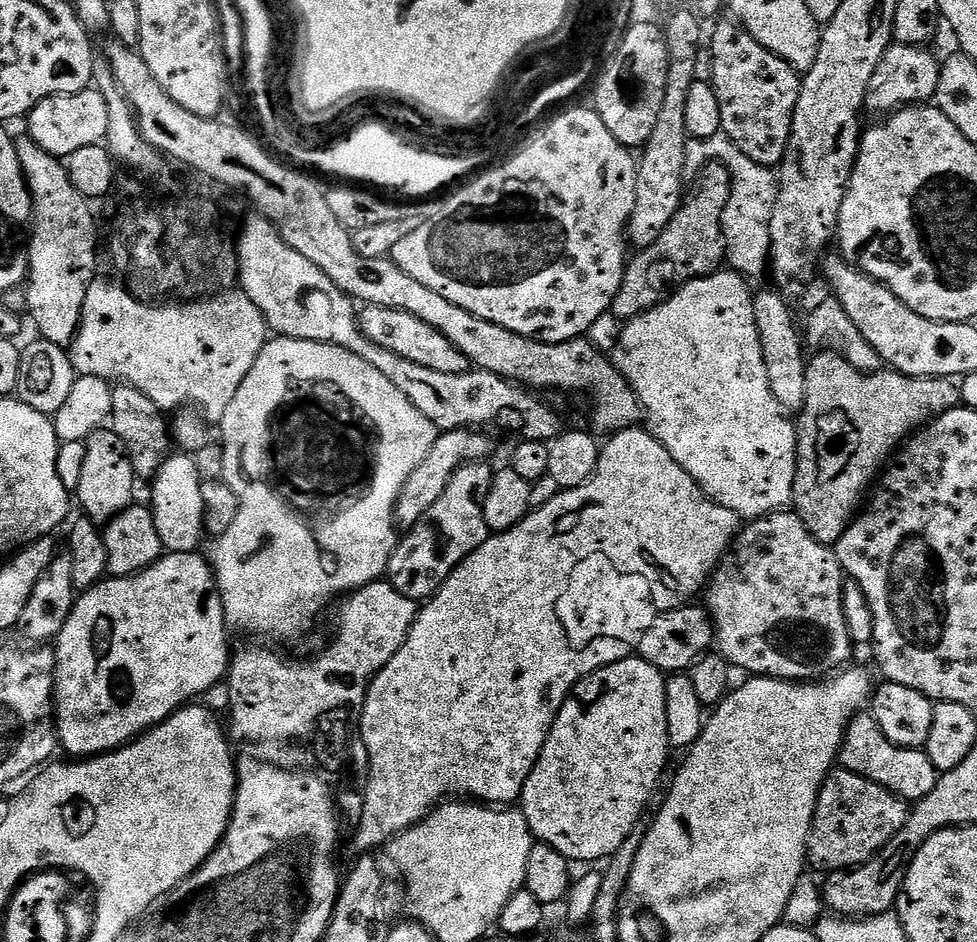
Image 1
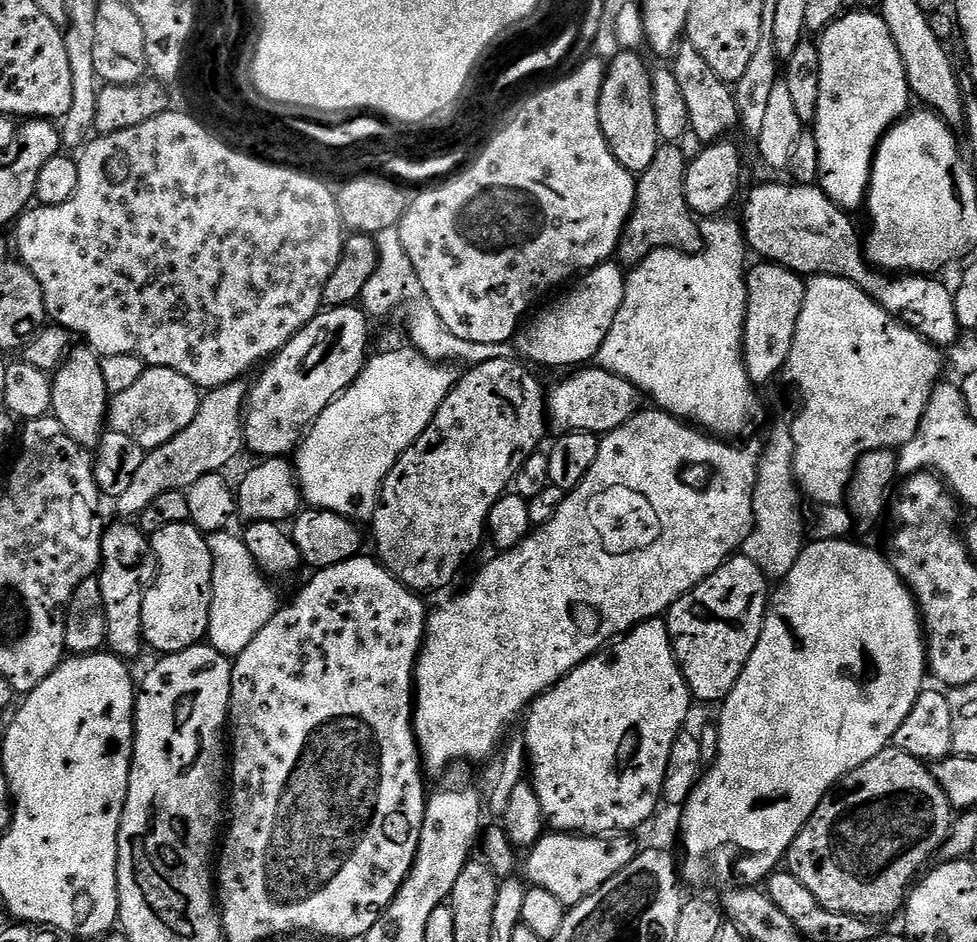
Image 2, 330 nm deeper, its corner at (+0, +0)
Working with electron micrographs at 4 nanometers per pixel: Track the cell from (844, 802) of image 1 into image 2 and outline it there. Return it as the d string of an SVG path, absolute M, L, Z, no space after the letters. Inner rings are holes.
M889 746L845 776L831 794L822 798L818 810L810 814L806 826L802 826L798 838L794 838L786 857L786 868L826 910L876 922L879 916L892 916L895 912L897 915L903 909L914 881L925 871L924 863L939 853L952 833L953 819L952 804L942 786L938 786L931 767Z

